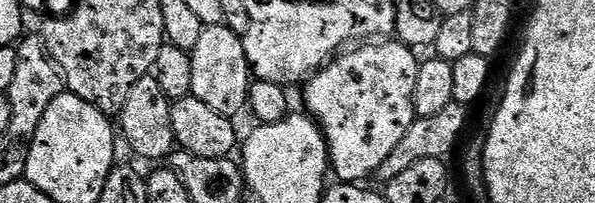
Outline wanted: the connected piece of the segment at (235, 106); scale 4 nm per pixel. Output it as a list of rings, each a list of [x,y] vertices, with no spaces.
[[[224,24],[205,26],[190,55],[190,86],[192,96],[198,98],[198,102],[206,102],[210,110],[218,110],[218,114],[229,118],[236,118],[240,111],[248,108],[248,87],[254,77],[248,67],[241,33],[232,31]]]

